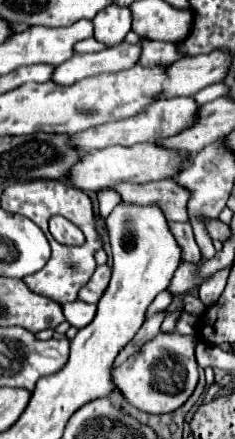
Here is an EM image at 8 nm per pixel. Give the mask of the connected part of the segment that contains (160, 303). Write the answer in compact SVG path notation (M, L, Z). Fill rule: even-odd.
M163 290L155 300L153 300L153 304L151 304L151 308L149 308L149 314L147 316L151 316L151 314L155 314L155 312L159 312L159 310L165 310L169 304L171 304L171 300L173 300L173 292L167 292L167 290Z

